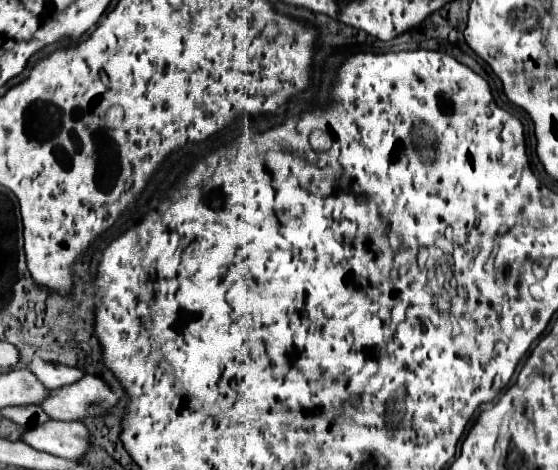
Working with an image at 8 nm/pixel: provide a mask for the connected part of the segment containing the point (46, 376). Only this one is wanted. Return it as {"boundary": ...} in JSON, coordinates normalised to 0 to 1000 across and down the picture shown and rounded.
{"boundary":[[[61,762],[54,774],[47,774],[47,787],[54,787],[68,804],[68,813],[82,817],[82,826],[90,826],[90,830],[129,817],[151,800],[151,791],[140,783],[111,779],[100,770],[79,770],[72,762]]]}

